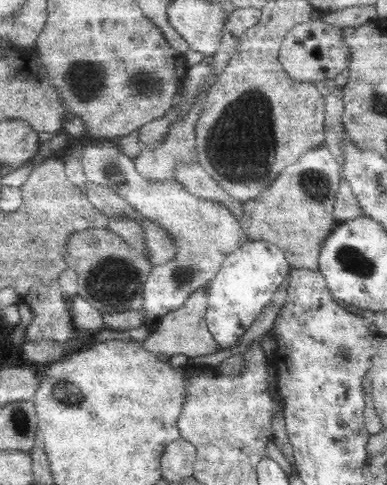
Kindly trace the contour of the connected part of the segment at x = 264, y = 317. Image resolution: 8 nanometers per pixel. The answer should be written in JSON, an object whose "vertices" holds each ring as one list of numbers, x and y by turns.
{"vertices":[[289,274,284,282,279,286,276,294,274,294,272,302,270,302,270,304,260,312,256,317,256,320,254,320,250,325,250,328,248,328,248,330,246,330,246,332,238,339,235,346,240,346,240,344,244,346,250,345,254,340,260,340,262,336,272,332,273,324,280,312,281,306,284,306,288,283]]}

